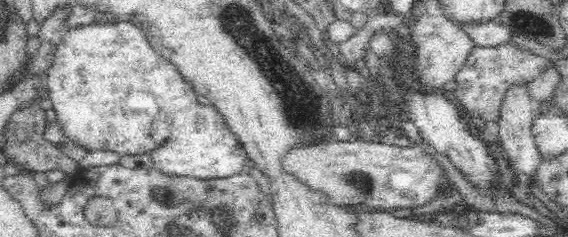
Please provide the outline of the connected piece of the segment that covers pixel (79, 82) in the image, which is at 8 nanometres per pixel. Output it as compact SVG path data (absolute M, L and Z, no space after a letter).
M129 22L94 23L65 32L62 42L57 46L45 87L49 90L49 99L52 101L53 109L56 111L56 118L53 122L57 126L57 130L59 130L59 136L64 136L70 142L76 142L84 150L114 152L121 157L151 154L155 164L154 168L165 175L200 180L227 179L229 176L240 174L244 170L246 158L249 159L249 154L245 151L244 145L239 141L239 137L231 131L224 115L219 110L216 110L214 105L203 105L197 99L198 94L192 88L192 85L186 83L177 72L177 69L152 48L144 32L135 24Z

